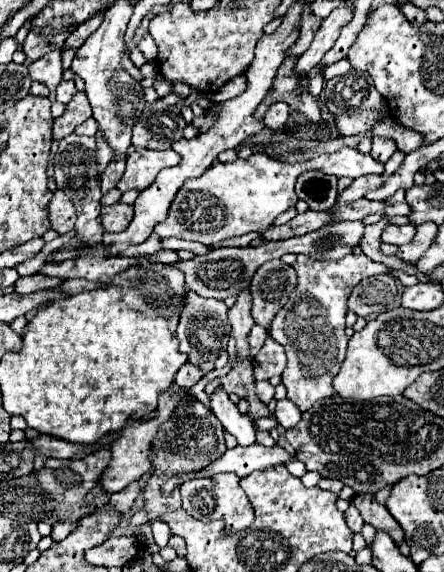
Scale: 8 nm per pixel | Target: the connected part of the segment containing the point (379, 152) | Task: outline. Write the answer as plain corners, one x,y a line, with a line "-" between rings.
373,136
373,148
371,148
371,154
373,158
381,160
381,162
387,162
389,156
397,150
395,146
395,140
391,138
381,138
381,136

